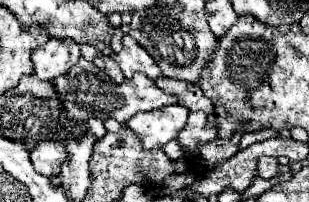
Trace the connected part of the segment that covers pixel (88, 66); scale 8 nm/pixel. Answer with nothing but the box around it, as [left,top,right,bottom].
[64,58,178,124]

